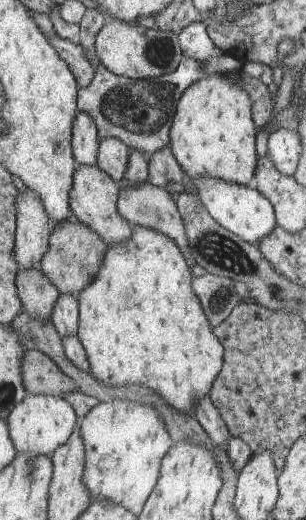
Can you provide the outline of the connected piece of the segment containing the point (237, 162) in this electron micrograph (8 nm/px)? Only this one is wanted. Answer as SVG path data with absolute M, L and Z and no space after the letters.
M209 74L182 94L171 127L171 146L189 177L212 176L248 185L259 159L257 131L251 93L234 76Z

